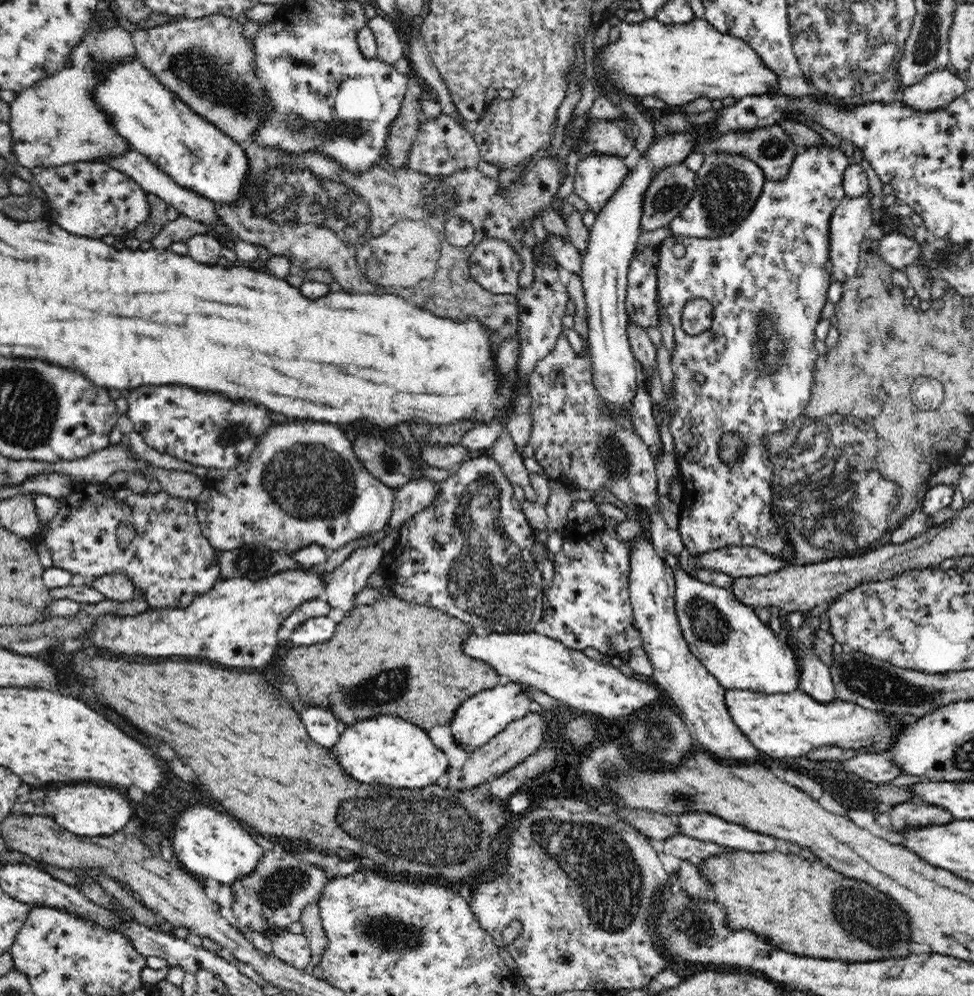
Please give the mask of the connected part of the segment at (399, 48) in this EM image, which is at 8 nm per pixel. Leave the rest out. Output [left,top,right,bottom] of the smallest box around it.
[367,15,407,64]

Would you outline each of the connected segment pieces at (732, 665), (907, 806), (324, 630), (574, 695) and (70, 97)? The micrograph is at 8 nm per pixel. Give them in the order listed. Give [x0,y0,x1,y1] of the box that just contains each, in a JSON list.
[[674,566,801,695],[873,802,954,835],[290,615,337,645],[463,630,660,720],[9,4,137,171]]

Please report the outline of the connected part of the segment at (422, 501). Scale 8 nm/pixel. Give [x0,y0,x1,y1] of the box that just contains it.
[388,477,439,528]

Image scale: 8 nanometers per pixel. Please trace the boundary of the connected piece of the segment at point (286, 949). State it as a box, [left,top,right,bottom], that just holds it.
[269,930,312,968]

